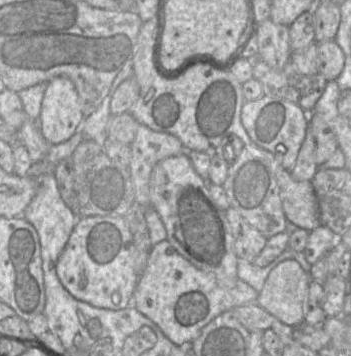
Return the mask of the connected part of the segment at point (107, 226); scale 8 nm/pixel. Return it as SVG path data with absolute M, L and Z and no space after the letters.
M122 216L78 217L66 246L55 263L62 286L77 300L97 308L121 310L130 307L150 250L139 250Z

